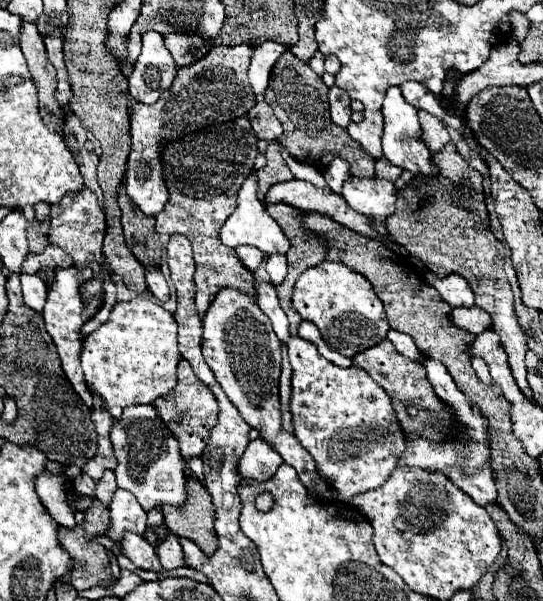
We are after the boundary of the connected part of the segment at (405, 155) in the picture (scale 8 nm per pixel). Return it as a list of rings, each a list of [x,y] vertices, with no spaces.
[[[391,87],[383,101],[383,157],[389,159],[393,165],[409,171],[413,177],[437,177],[437,167],[433,165],[433,155],[429,153],[427,145],[421,141],[421,125],[417,117],[417,109],[413,109],[401,95],[399,87]]]

